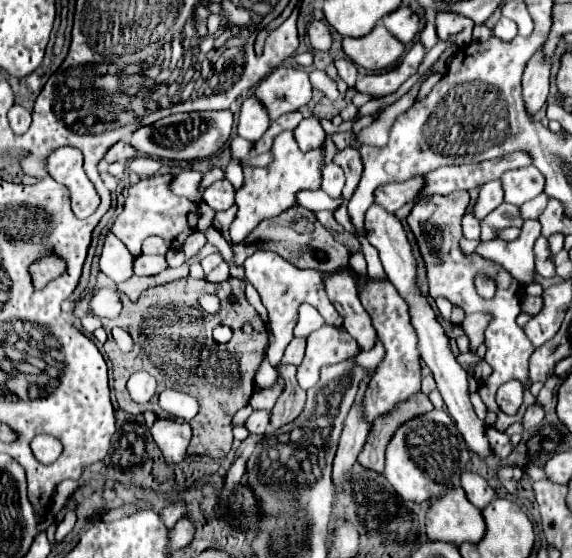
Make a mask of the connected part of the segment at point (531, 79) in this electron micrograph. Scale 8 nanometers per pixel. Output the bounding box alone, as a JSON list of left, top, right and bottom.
[522,47,550,115]

